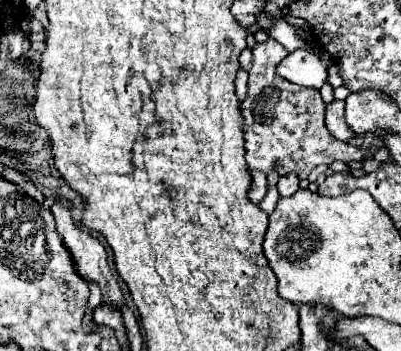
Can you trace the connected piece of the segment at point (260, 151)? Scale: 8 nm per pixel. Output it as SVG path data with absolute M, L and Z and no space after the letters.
M268 37L268 41L256 43L252 55L254 65L248 73L248 95L240 105L244 115L248 169L270 173L276 167L280 175L296 173L300 179L306 179L310 171L322 163L330 165L332 161L364 161L370 155L366 147L338 141L326 129L324 101L318 89L304 89L278 77L276 65L288 55L284 45Z

